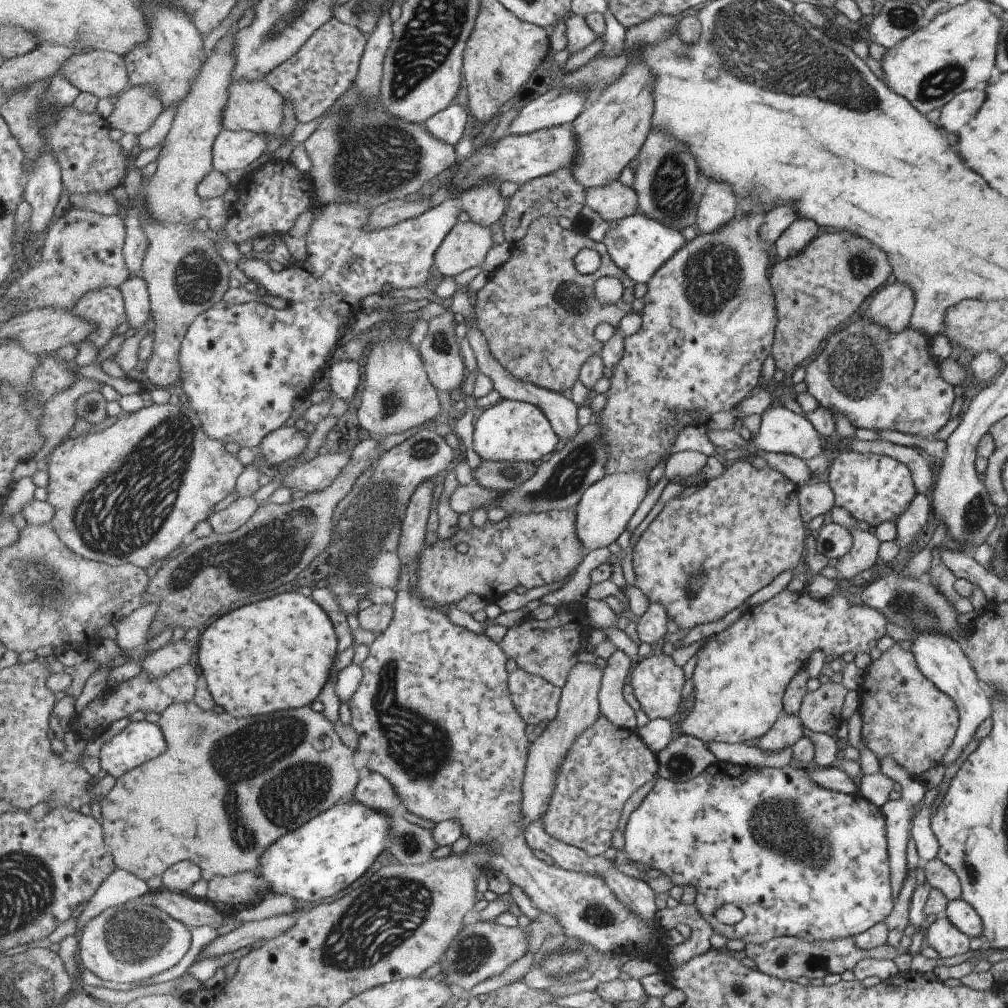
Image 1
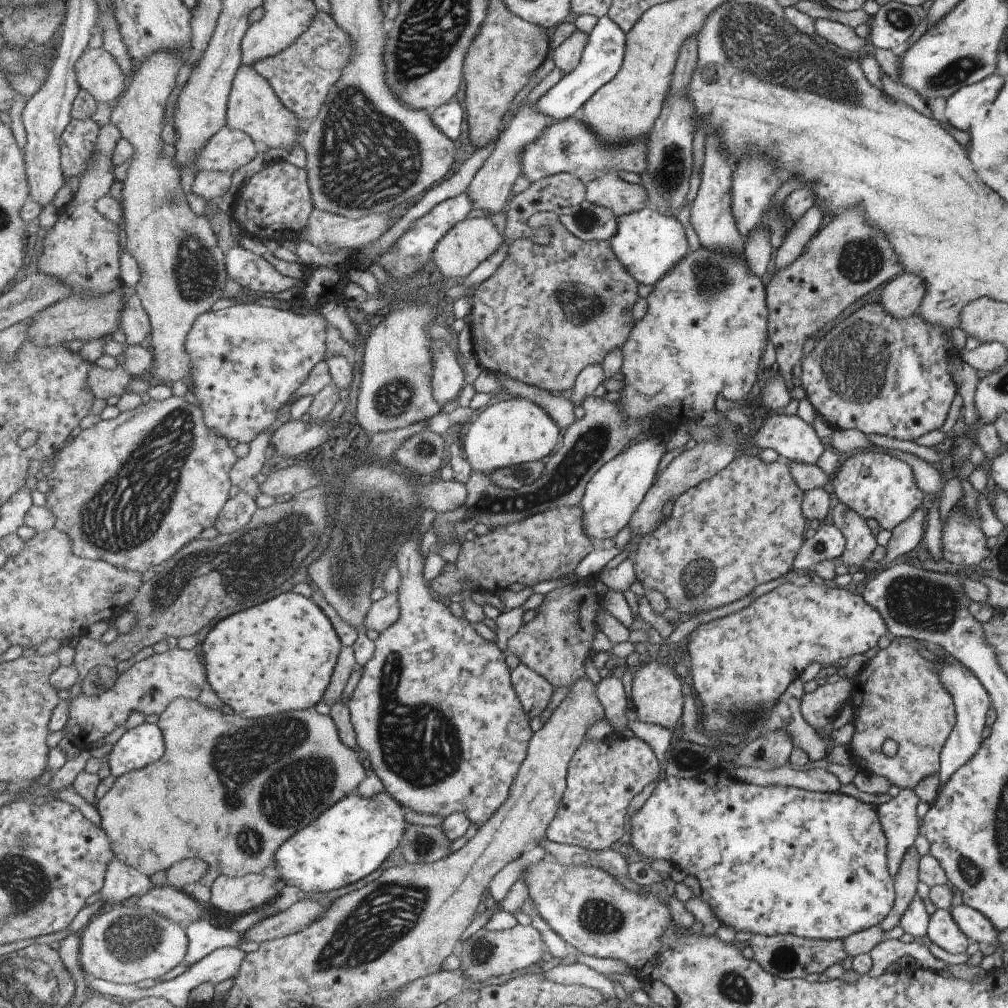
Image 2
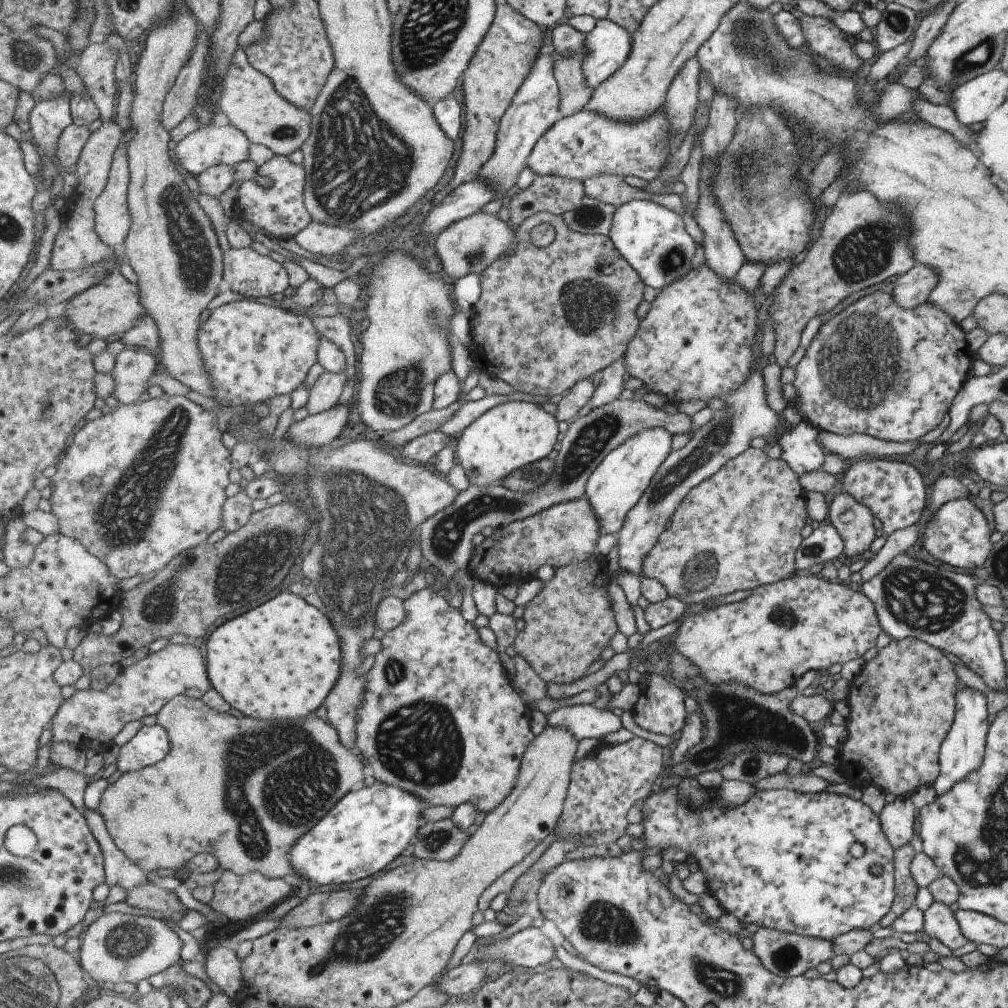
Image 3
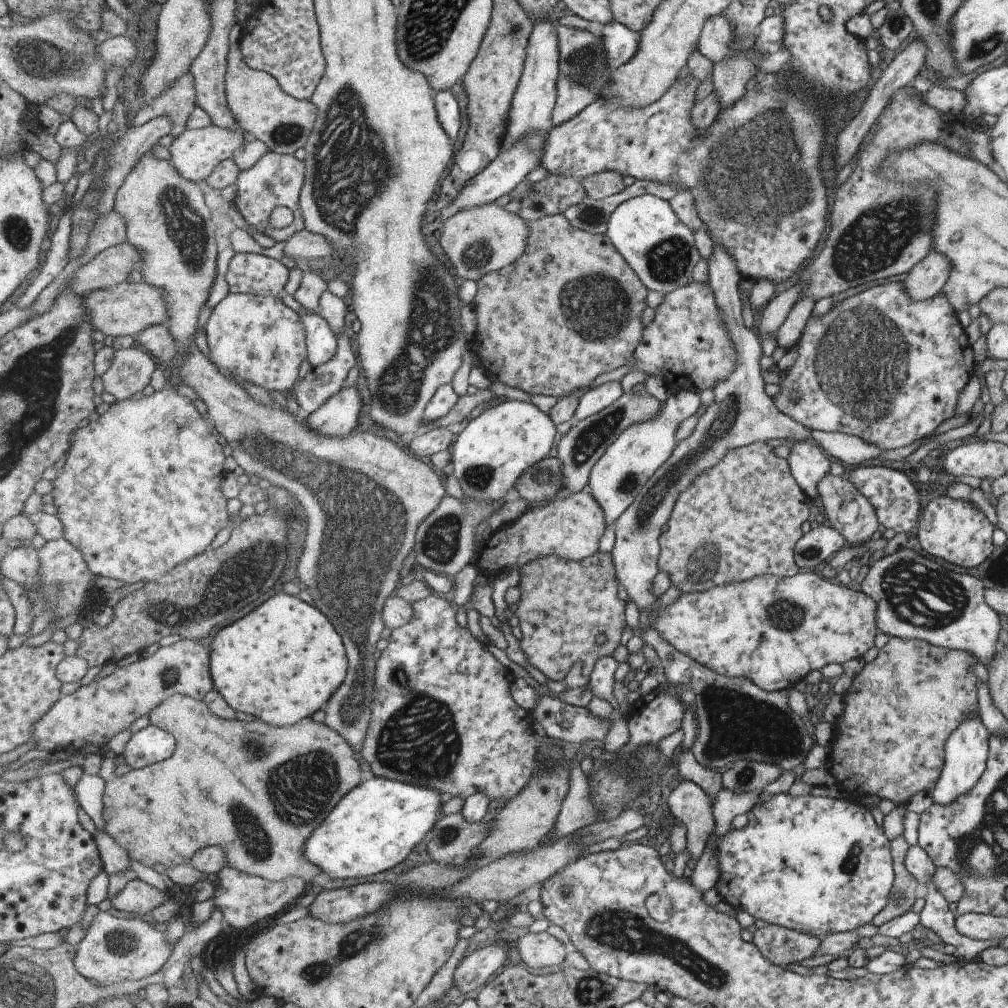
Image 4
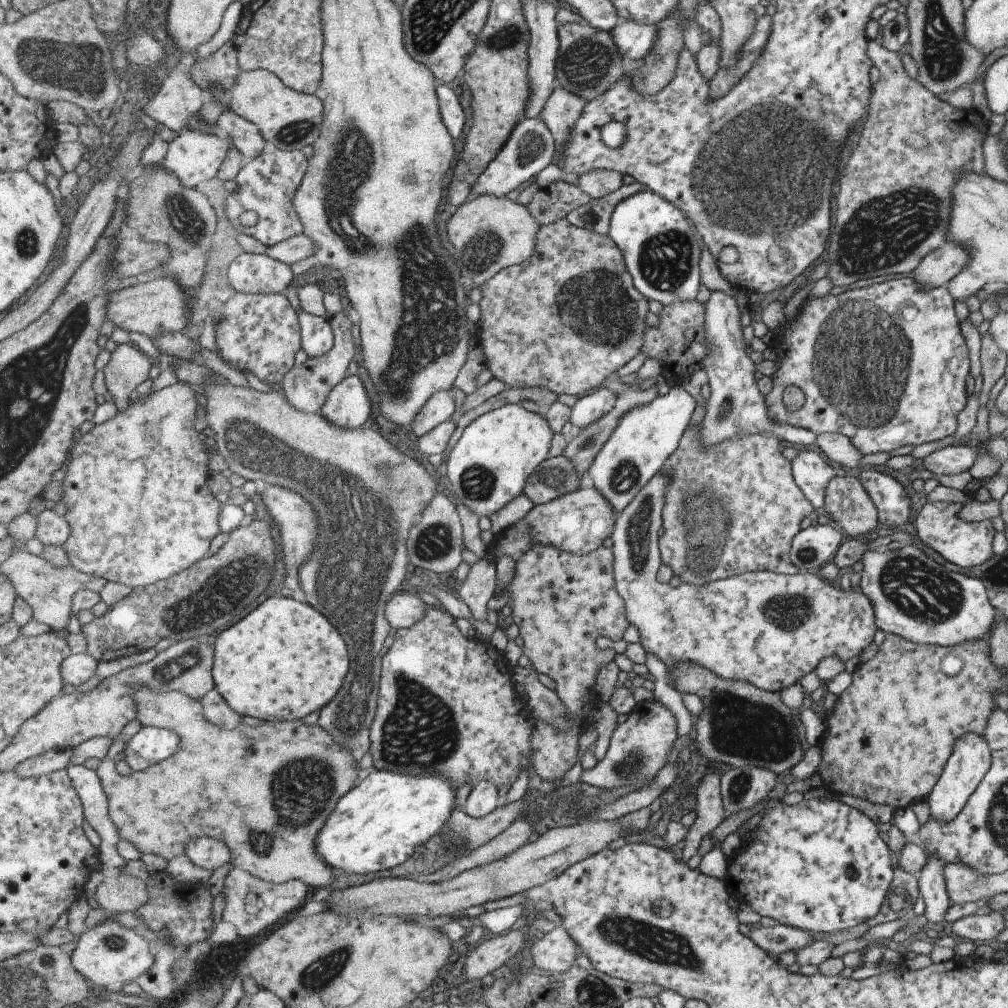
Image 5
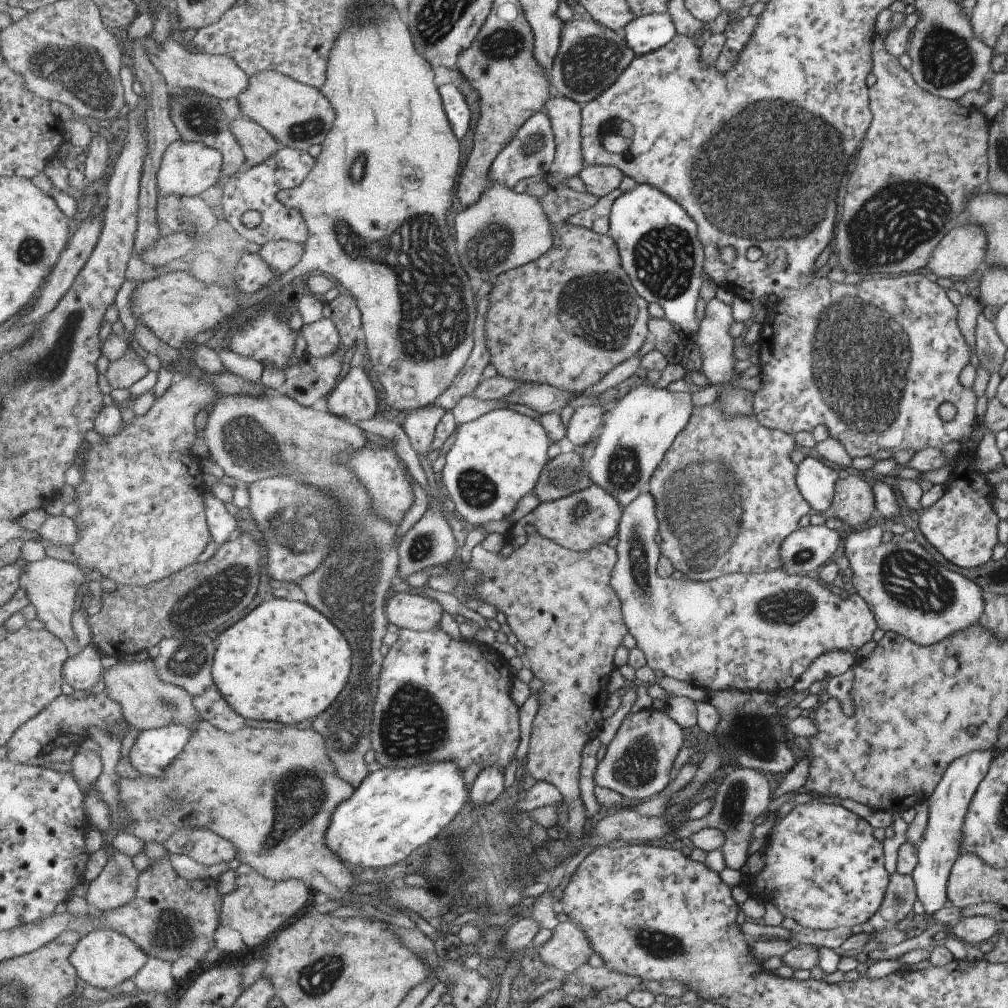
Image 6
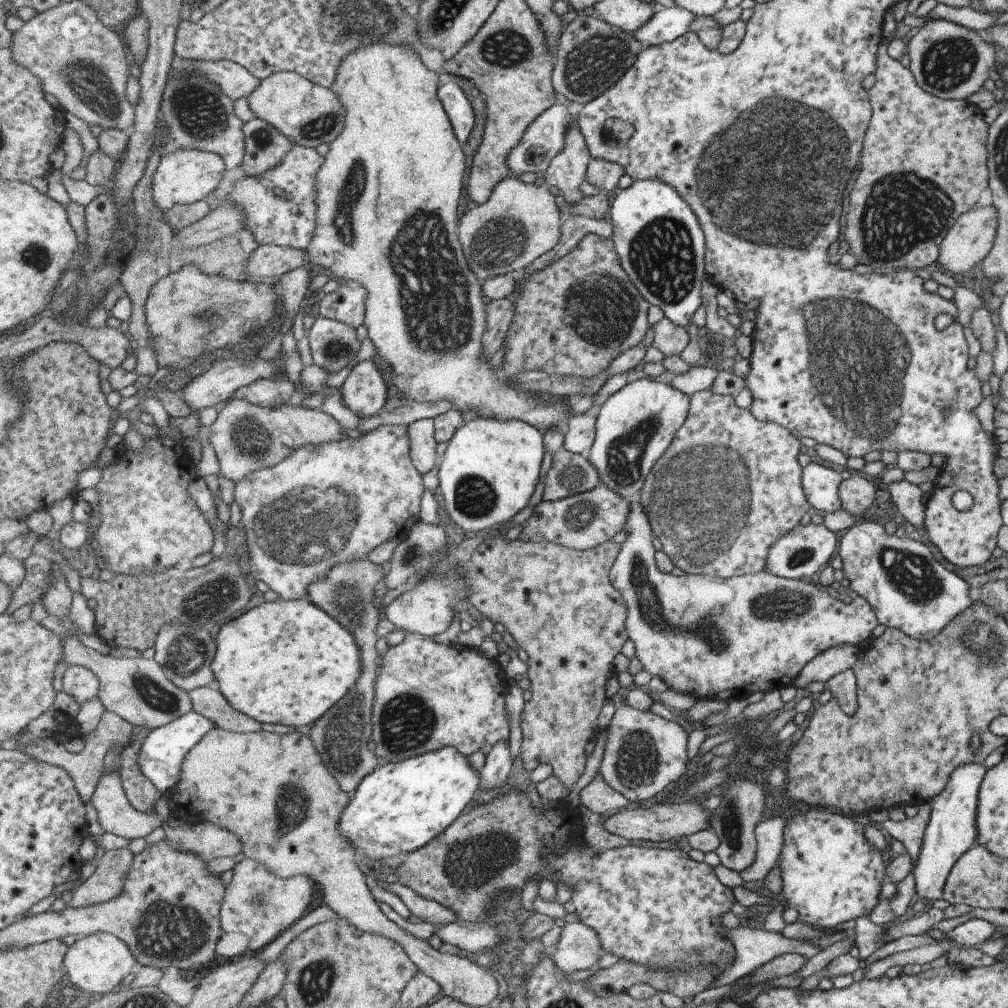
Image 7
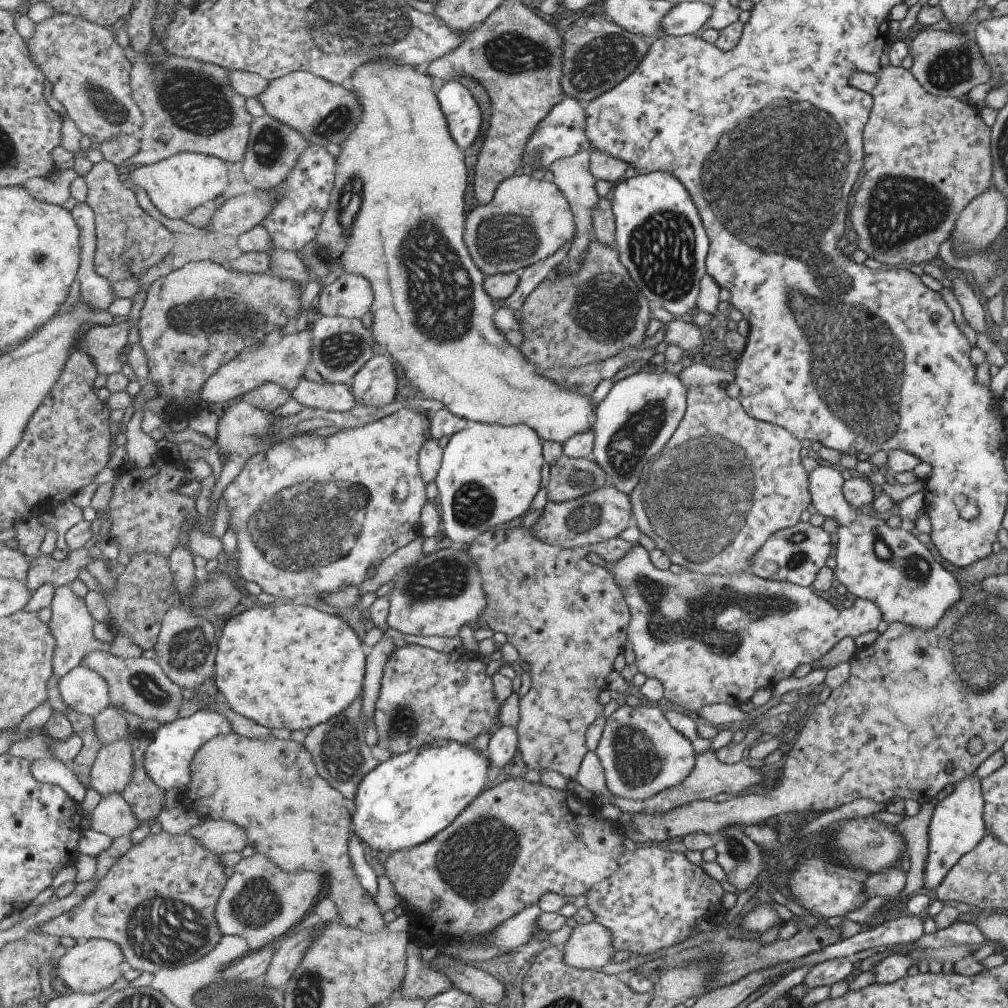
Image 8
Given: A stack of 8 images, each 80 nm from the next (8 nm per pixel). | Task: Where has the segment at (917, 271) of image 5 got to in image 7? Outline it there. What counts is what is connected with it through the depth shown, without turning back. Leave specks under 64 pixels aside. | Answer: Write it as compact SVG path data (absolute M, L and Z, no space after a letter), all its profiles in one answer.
M993 205L963 211L938 244L937 264L949 274L963 274L975 270L976 264L989 254L997 227L996 210Z

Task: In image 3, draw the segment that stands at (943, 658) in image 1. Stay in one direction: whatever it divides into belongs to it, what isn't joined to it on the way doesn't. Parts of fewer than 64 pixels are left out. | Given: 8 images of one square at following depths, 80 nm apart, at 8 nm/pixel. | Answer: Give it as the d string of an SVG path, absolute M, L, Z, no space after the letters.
M961 687L954 696L954 719L944 736L938 752L938 775L932 787L937 795L945 794L949 788L964 779L968 772L976 771L984 751L988 714L985 710L986 697L980 690Z

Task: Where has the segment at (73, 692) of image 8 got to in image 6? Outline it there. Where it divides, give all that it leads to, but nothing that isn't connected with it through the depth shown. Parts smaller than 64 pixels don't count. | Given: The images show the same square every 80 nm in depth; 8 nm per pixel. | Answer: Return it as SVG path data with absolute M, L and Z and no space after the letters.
M90 642L80 653L68 658L64 666L64 680L75 690L90 688L94 692L101 685L106 662L106 658Z

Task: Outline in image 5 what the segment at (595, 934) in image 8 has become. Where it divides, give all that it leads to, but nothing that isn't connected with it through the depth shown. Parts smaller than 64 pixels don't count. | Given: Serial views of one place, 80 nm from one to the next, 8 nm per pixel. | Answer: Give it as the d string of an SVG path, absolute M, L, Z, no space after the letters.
M561 926L544 933L530 949L532 965L552 973L562 973L570 969L577 952L573 938Z

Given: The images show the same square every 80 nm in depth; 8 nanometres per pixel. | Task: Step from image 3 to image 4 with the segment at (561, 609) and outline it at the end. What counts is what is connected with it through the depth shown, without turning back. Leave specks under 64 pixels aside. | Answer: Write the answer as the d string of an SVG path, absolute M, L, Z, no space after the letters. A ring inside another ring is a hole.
M596 552L587 558L576 560L576 561L568 561L558 557L557 555L548 556L547 559L539 559L534 561L533 563L529 563L525 567L522 568L520 575L520 585L521 585L521 595L518 604L517 617L519 618L519 626L522 631L522 637L520 638L520 645L523 649L523 652L526 654L528 658L528 662L537 668L542 674L551 680L563 680L567 674L569 674L569 670L573 668L573 664L581 664L581 674L588 675L591 672L591 668L594 667L595 661L598 658L611 655L613 649L615 648L615 644L619 642L619 636L621 636L621 631L625 626L626 622L624 621L624 606L625 601L620 594L620 589L614 583L614 571L612 565L612 557L607 553ZM597 636L604 636L603 642L599 644L595 638Z

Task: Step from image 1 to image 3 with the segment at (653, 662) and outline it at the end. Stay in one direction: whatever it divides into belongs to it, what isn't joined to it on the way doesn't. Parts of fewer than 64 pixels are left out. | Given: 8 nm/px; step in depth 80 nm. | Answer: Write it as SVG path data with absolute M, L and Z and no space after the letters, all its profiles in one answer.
M661 675L647 677L644 690L631 708L634 722L655 734L670 736L684 725L683 698L685 691L679 683L663 681Z

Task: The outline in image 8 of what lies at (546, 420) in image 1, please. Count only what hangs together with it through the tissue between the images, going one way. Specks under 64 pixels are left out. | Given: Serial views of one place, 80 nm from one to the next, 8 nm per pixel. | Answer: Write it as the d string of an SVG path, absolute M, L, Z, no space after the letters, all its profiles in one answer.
M468 421L468 425L454 434L444 450L444 459L436 478L442 508L443 532L454 545L477 540L485 531L516 525L529 513L533 498L541 490L541 468L545 464L544 441L528 424L500 425Z

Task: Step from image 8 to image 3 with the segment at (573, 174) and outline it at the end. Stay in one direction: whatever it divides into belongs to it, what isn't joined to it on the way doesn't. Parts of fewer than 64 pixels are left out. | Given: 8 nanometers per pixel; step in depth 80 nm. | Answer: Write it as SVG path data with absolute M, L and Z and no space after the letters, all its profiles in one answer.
M555 50L554 71L561 92L560 111L568 117L589 100L592 90L584 83L580 62L575 55L565 56Z

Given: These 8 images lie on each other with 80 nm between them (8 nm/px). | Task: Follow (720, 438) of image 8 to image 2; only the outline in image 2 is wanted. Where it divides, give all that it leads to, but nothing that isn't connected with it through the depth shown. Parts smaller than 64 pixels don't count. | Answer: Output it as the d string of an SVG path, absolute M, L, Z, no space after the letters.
M755 453L735 456L717 474L680 494L669 516L663 516L661 523L642 536L633 556L636 580L643 590L661 593L668 606L675 608L680 616L738 601L755 586L785 575L793 566L805 528L800 505L802 496L802 490L791 478L786 459L765 464Z

